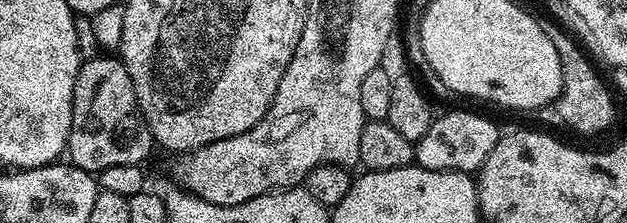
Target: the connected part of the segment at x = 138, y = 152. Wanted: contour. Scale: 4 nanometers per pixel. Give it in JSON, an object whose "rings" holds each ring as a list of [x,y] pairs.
{"rings":[[[101,54],[94,60],[86,59],[75,78],[73,91],[73,129],[69,131],[68,159],[77,168],[94,174],[107,170],[107,166],[144,165],[145,159],[155,152],[153,135],[143,118],[135,98],[135,86],[131,86],[131,74],[127,74],[120,59],[109,54]]]}

